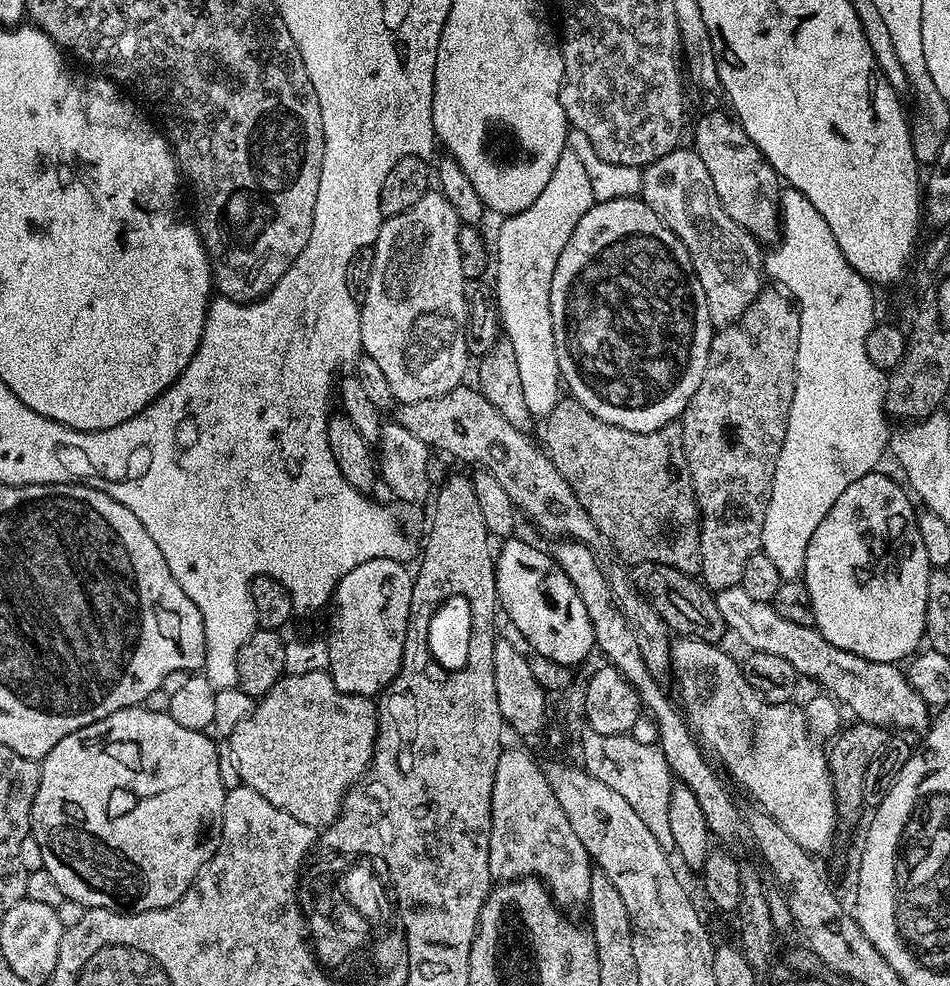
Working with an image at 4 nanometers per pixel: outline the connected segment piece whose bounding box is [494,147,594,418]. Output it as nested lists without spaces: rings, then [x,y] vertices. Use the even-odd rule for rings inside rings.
[[[565,147],[542,194],[538,194],[526,210],[499,221],[496,250],[494,246],[494,299],[503,335],[514,346],[514,354],[518,354],[522,394],[526,397],[528,415],[532,418],[550,414],[562,398],[560,367],[554,346],[554,322],[550,314],[550,282],[554,278],[554,266],[558,266],[558,258],[562,250],[566,250],[570,234],[574,234],[574,226],[578,226],[582,214],[586,214],[593,203],[590,178],[582,162],[572,148]]]

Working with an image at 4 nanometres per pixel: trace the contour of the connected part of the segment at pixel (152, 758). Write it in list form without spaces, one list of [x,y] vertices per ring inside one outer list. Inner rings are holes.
[[[148,706],[123,708],[90,726],[82,726],[74,730],[74,734],[66,734],[50,754],[46,754],[40,764],[40,781],[38,794],[32,807],[32,830],[30,835],[42,849],[43,869],[48,871],[55,885],[62,890],[64,899],[73,900],[84,905],[85,909],[105,908],[111,912],[145,912],[168,908],[186,894],[186,890],[194,882],[194,878],[202,870],[220,844],[220,827],[222,822],[222,806],[226,783],[220,773],[220,756],[216,753],[217,741],[207,731],[186,729],[174,722],[167,711],[151,712]]]

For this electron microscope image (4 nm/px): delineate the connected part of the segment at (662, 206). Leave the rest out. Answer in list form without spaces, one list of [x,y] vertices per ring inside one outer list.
[[[681,146],[643,169],[640,196],[686,246],[694,274],[702,282],[713,329],[735,324],[762,290],[761,245],[722,206],[706,162],[691,147]]]

